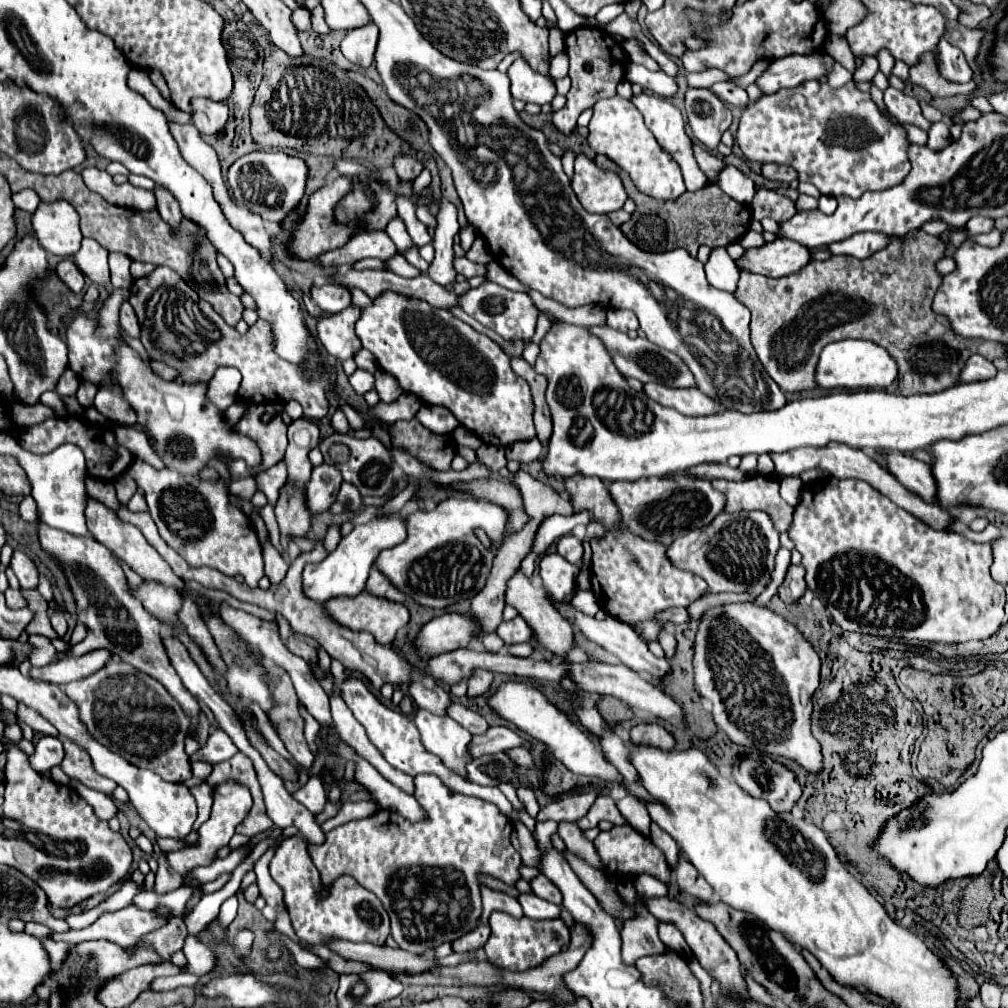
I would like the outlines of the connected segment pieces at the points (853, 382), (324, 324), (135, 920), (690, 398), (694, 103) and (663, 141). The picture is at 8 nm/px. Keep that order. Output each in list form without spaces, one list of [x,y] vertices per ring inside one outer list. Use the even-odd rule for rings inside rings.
[[[838,341],[824,347],[816,365],[816,385],[820,389],[884,389],[896,379],[896,363],[876,343],[870,341]]]
[[[350,305],[348,309],[324,317],[318,321],[318,339],[326,347],[330,355],[340,361],[354,359],[354,355],[362,349],[360,339],[354,333],[354,323],[360,317],[360,307]]]
[[[124,907],[114,913],[100,915],[98,921],[94,921],[90,927],[80,931],[65,933],[53,932],[48,939],[52,941],[68,941],[68,943],[80,943],[80,941],[92,941],[92,939],[106,939],[120,947],[134,945],[142,935],[150,933],[152,929],[164,925],[166,919],[158,917],[154,911],[142,911],[136,907]]]
[[[646,383],[644,393],[652,401],[656,401],[664,407],[672,407],[684,415],[710,415],[718,409],[718,405],[712,399],[708,399],[704,393],[700,393],[694,387],[672,389],[672,387],[664,387],[660,383]]]
[[[710,89],[686,91],[686,115],[694,137],[708,149],[716,149],[722,133],[732,123],[732,113]]]
[[[638,95],[638,97],[632,97],[632,103],[638,107],[638,111],[644,115],[644,123],[650,127],[650,131],[654,133],[658,145],[668,151],[676,163],[682,167],[682,173],[684,173],[684,181],[686,181],[686,189],[688,191],[698,191],[702,189],[706,183],[708,183],[708,177],[700,171],[694,155],[692,155],[692,141],[690,137],[684,133],[684,119],[682,119],[682,113],[678,107],[674,107],[668,99],[662,99],[662,97],[656,97],[656,95]]]

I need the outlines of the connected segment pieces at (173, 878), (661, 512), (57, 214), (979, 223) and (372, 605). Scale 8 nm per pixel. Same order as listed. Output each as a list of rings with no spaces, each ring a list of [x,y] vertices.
[[[164,855],[158,859],[158,873],[156,873],[156,885],[154,885],[154,891],[158,895],[164,895],[164,893],[170,893],[170,891],[176,891],[182,887],[182,875],[178,875],[176,871],[172,871],[168,865],[166,865],[166,859]]]
[[[678,473],[666,479],[652,477],[636,481],[612,481],[608,489],[630,531],[642,539],[660,541],[664,545],[670,545],[676,537],[690,529],[706,527],[726,505],[724,493],[716,491],[710,481],[688,479]]]
[[[66,201],[50,205],[40,203],[32,215],[32,227],[40,245],[56,257],[68,259],[80,249],[82,233],[78,227],[78,213]]]
[[[974,217],[966,223],[966,235],[980,235],[980,233],[990,233],[994,229],[994,221],[988,217]]]
[[[362,591],[360,595],[352,597],[352,599],[346,599],[346,597],[340,597],[340,599],[330,599],[324,603],[324,611],[328,611],[328,615],[332,619],[336,619],[336,623],[340,623],[342,627],[348,627],[352,631],[368,631],[374,635],[376,643],[380,645],[388,645],[392,643],[394,635],[398,629],[402,629],[406,623],[408,623],[408,609],[402,605],[402,603],[392,603],[392,601],[386,601],[386,599],[378,599],[366,591]]]

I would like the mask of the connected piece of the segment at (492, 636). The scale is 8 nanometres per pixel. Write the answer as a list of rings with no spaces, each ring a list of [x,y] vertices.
[[[488,633],[488,635],[482,639],[482,645],[484,645],[484,649],[490,651],[490,653],[500,653],[500,649],[504,647],[502,639],[496,637],[496,633]]]

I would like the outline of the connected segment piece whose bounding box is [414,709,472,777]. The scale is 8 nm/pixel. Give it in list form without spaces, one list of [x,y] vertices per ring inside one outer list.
[[[416,709],[414,725],[420,731],[424,747],[438,755],[448,769],[464,777],[468,763],[472,763],[472,755],[468,751],[472,735],[464,731],[464,727],[460,727],[460,723],[454,719],[438,717],[424,709]]]

